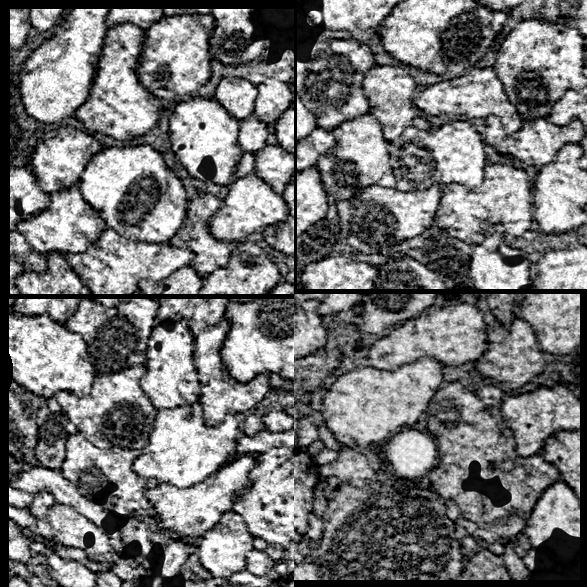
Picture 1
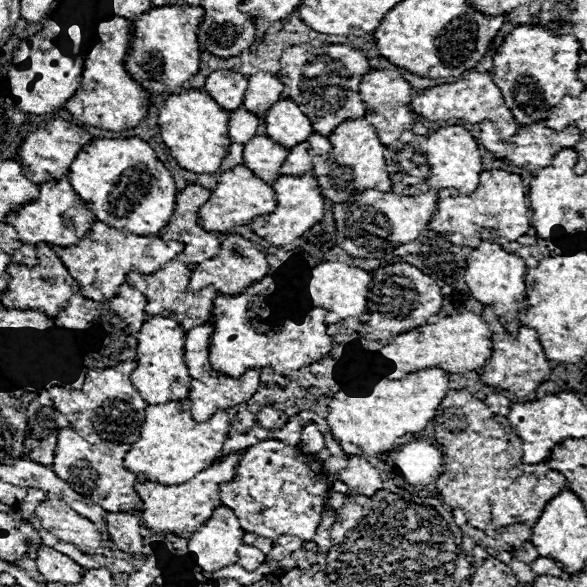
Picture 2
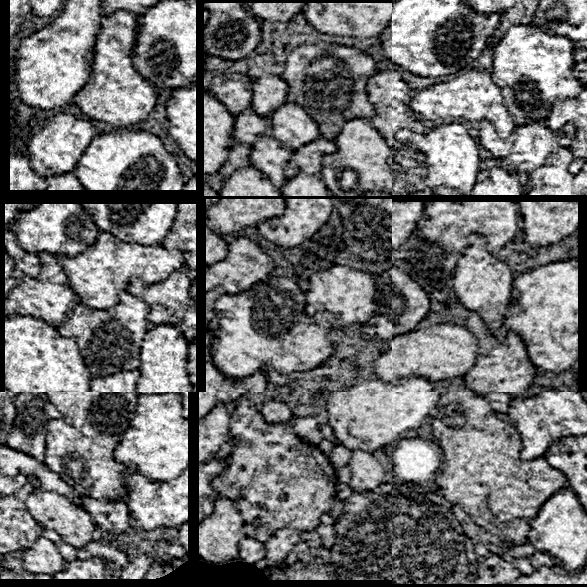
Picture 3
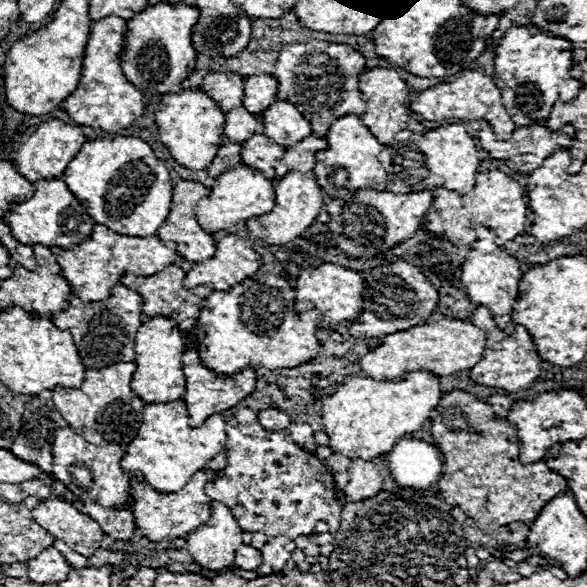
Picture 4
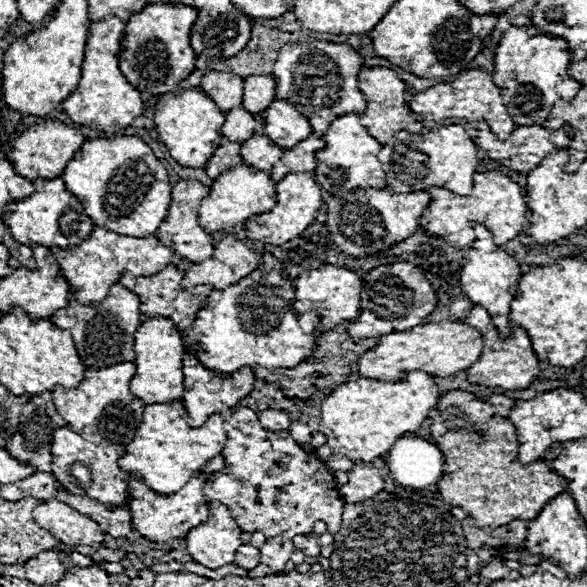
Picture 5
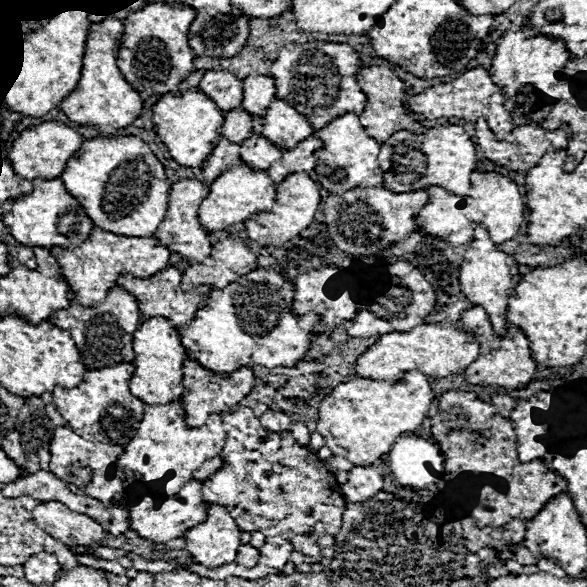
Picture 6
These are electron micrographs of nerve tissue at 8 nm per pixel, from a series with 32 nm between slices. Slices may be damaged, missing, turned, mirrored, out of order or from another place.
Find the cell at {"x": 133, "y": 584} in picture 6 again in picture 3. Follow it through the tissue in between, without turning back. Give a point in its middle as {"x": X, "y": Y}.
{"x": 134, "y": 574}

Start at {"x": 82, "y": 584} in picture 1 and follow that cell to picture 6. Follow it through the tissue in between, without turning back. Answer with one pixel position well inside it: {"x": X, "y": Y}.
{"x": 42, "y": 569}

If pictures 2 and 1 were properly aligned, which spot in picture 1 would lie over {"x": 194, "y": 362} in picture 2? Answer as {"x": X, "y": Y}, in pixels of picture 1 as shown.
{"x": 203, "y": 367}

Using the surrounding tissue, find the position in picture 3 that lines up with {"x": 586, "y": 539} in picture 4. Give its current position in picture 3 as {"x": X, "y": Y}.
{"x": 586, "y": 535}

